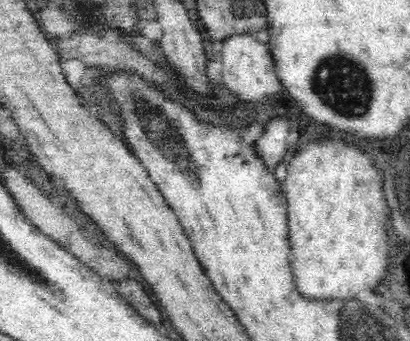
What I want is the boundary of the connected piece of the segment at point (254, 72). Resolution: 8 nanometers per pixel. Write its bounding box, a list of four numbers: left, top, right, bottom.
[219,32,283,102]

